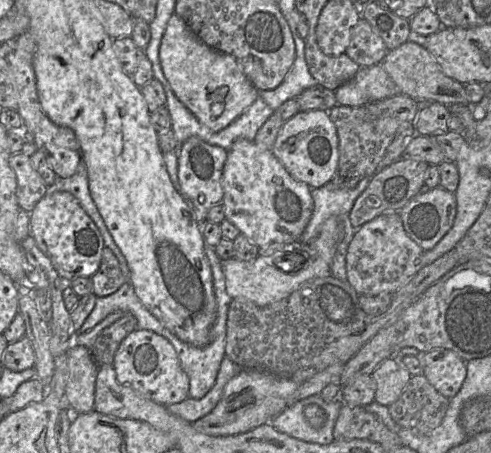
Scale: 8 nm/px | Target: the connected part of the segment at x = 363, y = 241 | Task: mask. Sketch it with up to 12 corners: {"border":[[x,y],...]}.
{"border":[[399,211],[355,230],[347,281],[394,294],[423,267]]}

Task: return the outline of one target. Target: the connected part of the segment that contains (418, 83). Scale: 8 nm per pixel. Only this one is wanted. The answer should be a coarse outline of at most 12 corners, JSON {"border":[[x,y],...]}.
{"border":[[412,41],[381,62],[416,101],[469,105],[465,87]]}

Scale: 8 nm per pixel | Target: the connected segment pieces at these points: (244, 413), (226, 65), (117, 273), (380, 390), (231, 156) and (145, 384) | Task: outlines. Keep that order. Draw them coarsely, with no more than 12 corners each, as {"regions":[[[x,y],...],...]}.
{"regions":[[[242,369],[193,422],[209,436],[270,423],[300,385]],[[177,14],[159,59],[177,99],[213,132],[259,90]],[[103,247],[91,277],[97,297],[116,292],[124,283],[118,259]],[[398,357],[382,361],[371,376],[374,401],[397,401],[412,377]],[[227,150],[225,219],[258,248],[293,242],[311,188],[272,151]],[[149,330],[119,345],[117,381],[158,404],[189,397],[175,348]]]}

